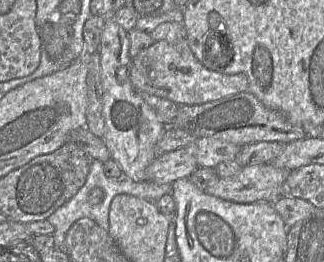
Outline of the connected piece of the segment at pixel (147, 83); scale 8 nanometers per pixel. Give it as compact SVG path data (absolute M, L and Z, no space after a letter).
M185 37L170 42L165 40L154 42L135 56L129 67L119 68L117 70L117 79L119 81L128 81L129 79L134 89L139 93L165 98L178 105L205 104L248 91L248 79L244 73L227 75L205 67L192 53Z

